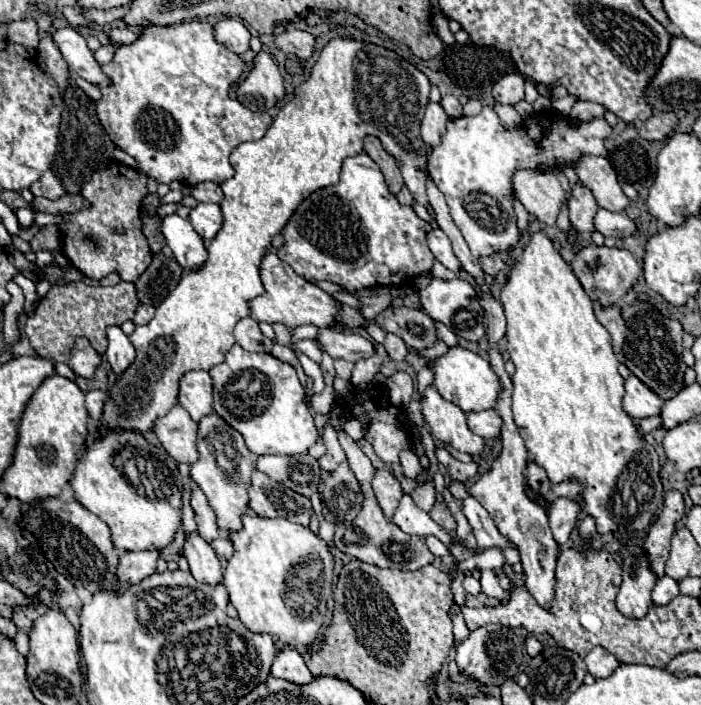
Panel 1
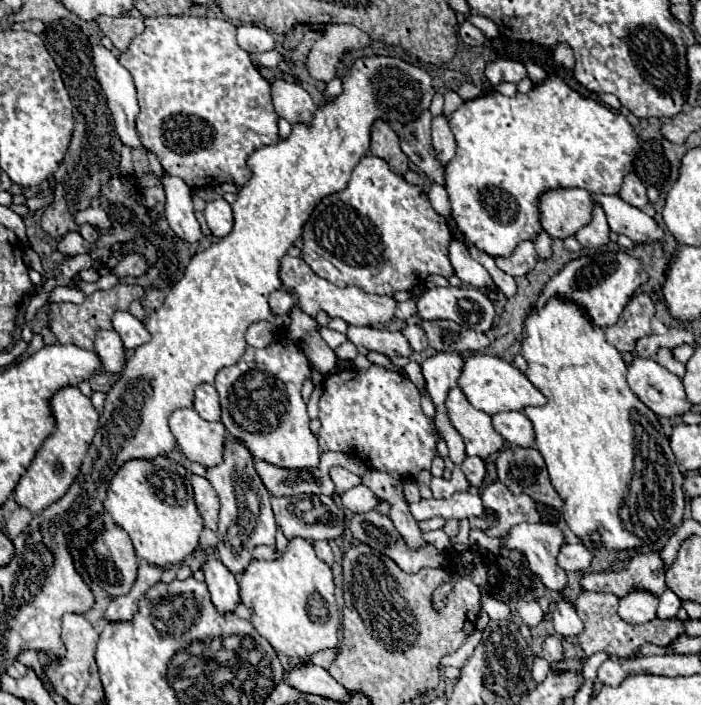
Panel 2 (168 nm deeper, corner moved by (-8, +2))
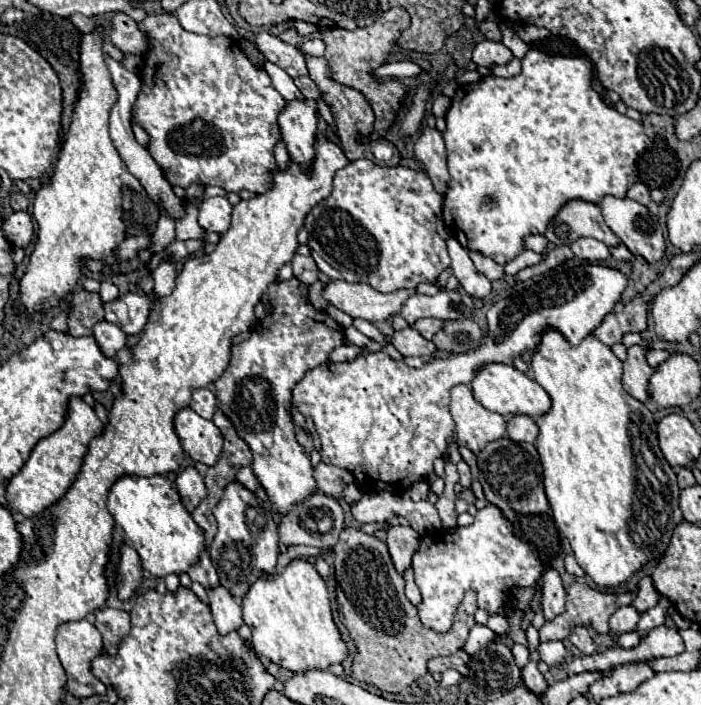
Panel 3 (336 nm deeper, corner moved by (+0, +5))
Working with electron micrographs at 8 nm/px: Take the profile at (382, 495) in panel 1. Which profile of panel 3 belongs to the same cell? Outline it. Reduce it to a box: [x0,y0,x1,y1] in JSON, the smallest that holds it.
[386,527,420,573]

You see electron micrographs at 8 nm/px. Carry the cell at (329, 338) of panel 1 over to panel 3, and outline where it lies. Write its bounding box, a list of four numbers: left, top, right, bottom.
[390,327,436,357]

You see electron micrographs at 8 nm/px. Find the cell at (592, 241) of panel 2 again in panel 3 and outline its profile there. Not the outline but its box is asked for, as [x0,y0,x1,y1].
[570,237,610,263]

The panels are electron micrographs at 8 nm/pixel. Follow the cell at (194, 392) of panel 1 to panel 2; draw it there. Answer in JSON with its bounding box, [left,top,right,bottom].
[194,384,220,420]

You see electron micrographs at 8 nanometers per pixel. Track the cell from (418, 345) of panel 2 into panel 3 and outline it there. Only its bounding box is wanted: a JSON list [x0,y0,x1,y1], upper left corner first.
[410,319,442,339]

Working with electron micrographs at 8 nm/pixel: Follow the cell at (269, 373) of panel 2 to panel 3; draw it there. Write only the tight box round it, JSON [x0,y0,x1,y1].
[214,279,344,515]

